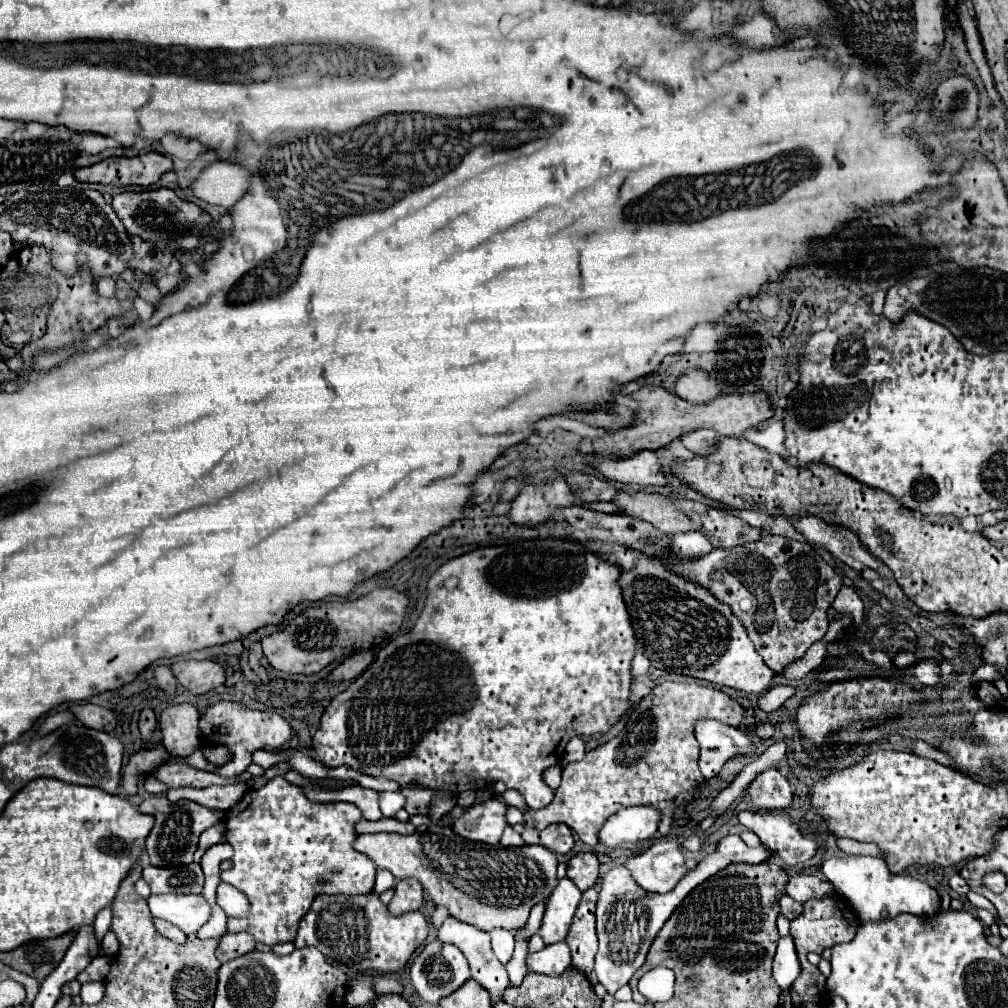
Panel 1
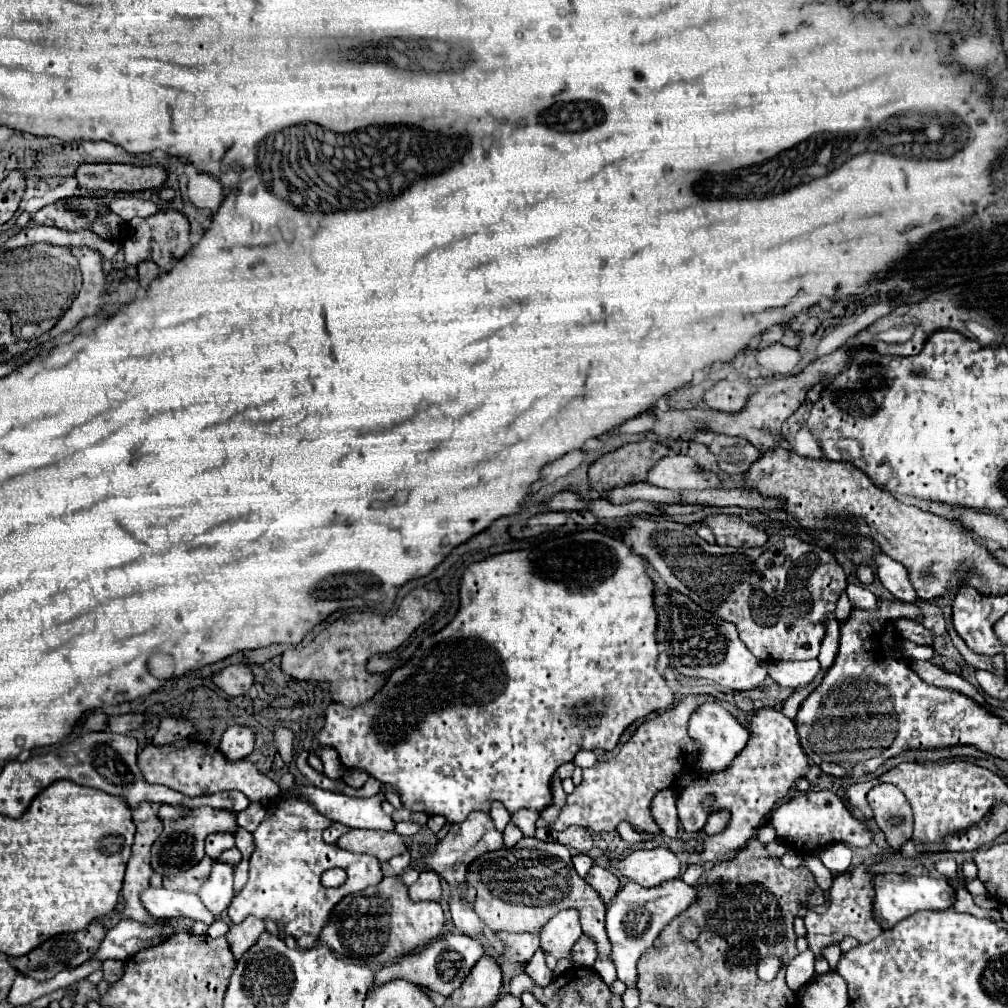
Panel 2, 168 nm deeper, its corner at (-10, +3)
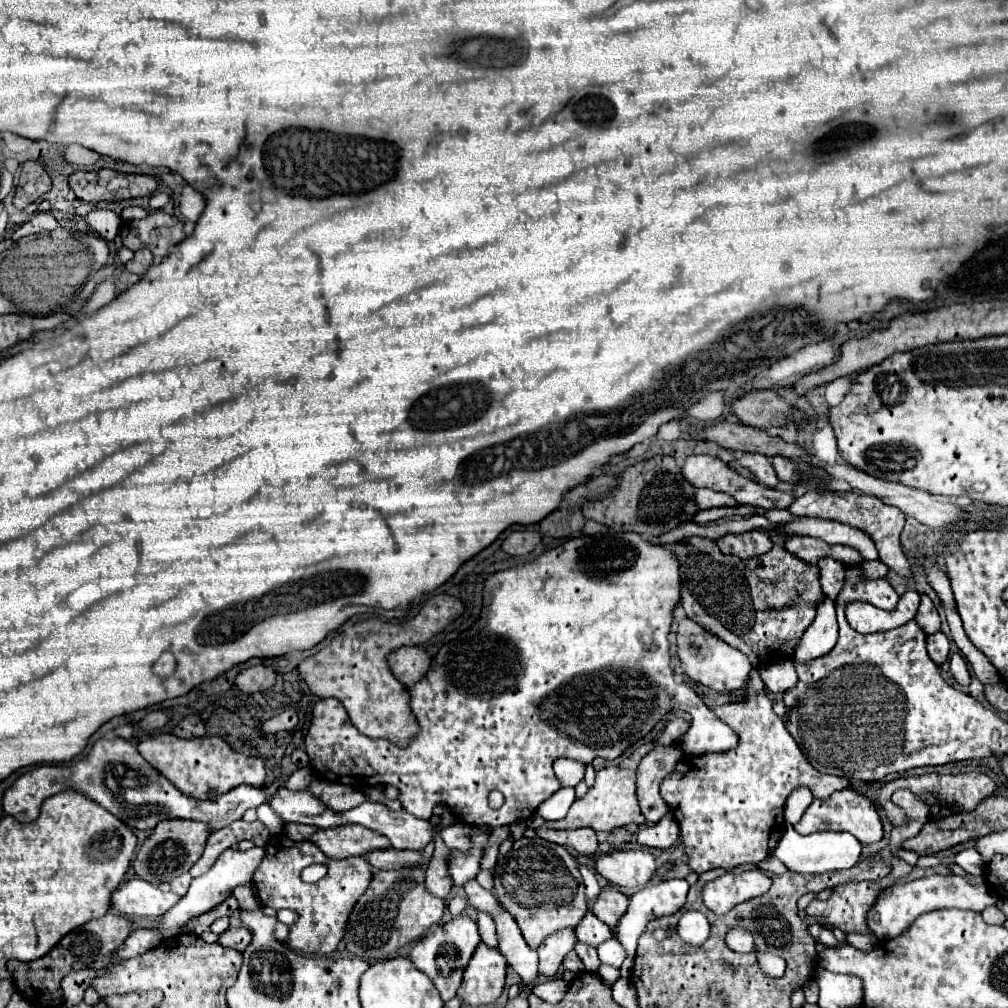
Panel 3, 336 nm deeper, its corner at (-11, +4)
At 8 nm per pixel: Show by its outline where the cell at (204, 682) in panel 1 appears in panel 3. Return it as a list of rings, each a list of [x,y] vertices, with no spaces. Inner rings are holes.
[[[255,665],[255,667],[249,667],[249,669],[241,671],[237,675],[235,685],[243,693],[257,693],[257,691],[265,691],[265,689],[273,687],[275,685],[275,677],[277,677],[277,673],[271,667]]]

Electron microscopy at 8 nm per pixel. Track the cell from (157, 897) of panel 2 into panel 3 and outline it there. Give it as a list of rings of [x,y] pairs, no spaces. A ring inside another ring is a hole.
[[[135,877],[119,885],[111,893],[111,907],[119,915],[139,915],[155,919],[167,913],[173,905],[177,905],[179,899],[179,895],[163,893],[159,887]]]

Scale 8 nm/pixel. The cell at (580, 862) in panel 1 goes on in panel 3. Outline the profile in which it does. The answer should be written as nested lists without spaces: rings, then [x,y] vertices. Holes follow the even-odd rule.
[[[605,887],[601,891],[601,895],[597,897],[597,901],[593,903],[593,913],[597,919],[601,919],[609,929],[615,929],[615,925],[619,923],[619,917],[623,917],[623,913],[627,911],[629,899],[615,887]]]

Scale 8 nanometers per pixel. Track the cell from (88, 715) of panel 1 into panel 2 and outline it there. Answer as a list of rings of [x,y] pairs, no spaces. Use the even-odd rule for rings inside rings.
[[[122,714],[122,716],[108,716],[108,730],[112,732],[130,732],[134,728],[138,728],[144,722],[142,714]]]

